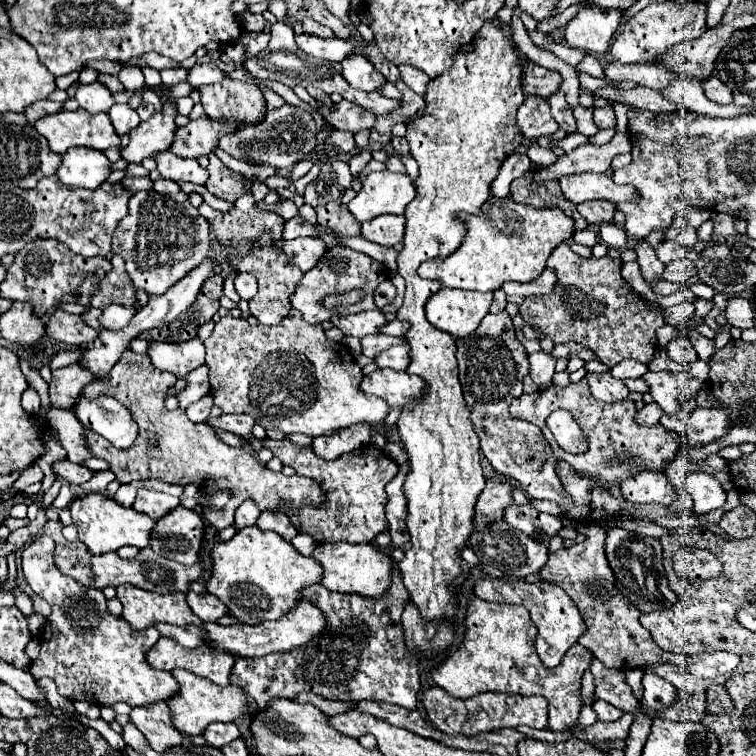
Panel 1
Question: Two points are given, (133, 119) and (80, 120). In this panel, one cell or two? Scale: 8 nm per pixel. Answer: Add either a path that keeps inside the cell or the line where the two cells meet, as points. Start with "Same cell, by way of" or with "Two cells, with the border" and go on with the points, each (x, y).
Two cells, with the border (108, 113), (109, 119), (111, 119), (111, 123), (113, 124), (115, 131), (120, 136)

